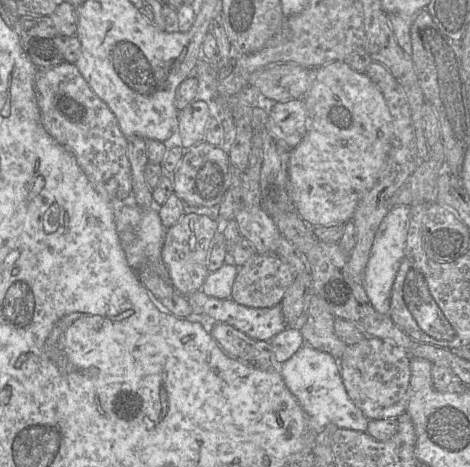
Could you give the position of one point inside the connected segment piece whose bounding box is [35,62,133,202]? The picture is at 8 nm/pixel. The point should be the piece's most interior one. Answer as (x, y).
(72, 115)

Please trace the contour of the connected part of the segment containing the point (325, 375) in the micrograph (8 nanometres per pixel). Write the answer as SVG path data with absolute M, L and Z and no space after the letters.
M304 344L291 358L277 366L285 385L297 399L312 424L313 433L334 424L346 428L367 432L369 419L350 399L344 386L339 360L327 352Z

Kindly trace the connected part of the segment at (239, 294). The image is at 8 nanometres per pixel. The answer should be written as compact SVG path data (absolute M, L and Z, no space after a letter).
M256 254L239 270L232 299L253 308L280 304L293 283L295 273L277 254Z

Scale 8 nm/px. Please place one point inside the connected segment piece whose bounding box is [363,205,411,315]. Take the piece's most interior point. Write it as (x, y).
(387, 252)

